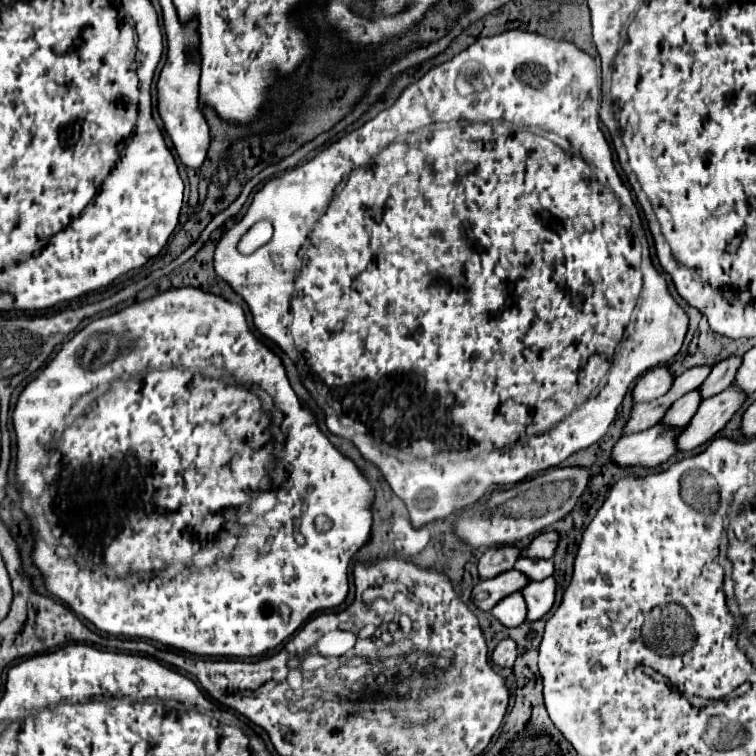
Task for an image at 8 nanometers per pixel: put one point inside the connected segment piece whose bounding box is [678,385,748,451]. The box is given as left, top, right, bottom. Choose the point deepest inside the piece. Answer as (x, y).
(714, 413)

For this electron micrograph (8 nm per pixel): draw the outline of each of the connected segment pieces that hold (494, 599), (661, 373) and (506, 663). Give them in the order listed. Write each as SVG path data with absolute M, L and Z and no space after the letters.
M516 569L504 571L492 579L480 581L472 591L472 601L482 611L490 611L498 601L508 597L510 593L516 593L528 585L528 577Z
M666 365L654 367L636 383L636 389L632 391L632 397L634 397L636 403L662 397L664 393L668 393L672 383L674 383L674 375L670 373L670 367L666 367Z
M502 639L492 653L492 661L498 667L512 667L516 661L516 641L514 639Z

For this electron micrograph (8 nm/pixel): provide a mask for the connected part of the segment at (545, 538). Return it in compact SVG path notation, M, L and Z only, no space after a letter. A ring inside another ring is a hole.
M544 531L540 535L534 537L534 541L530 543L528 549L522 551L522 555L528 555L528 557L538 557L538 559L550 559L558 547L558 531Z

